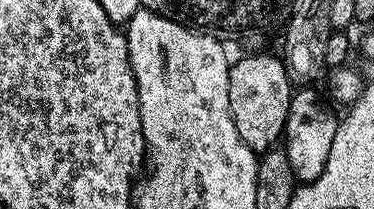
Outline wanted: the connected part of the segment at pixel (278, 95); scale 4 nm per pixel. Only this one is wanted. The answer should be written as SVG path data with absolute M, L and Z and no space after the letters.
M250 54L235 61L228 76L228 104L232 112L232 124L240 132L240 140L261 156L275 149L285 135L292 83L285 61L274 54Z

